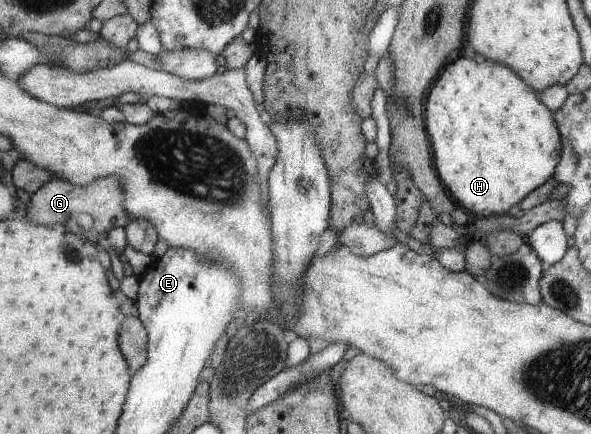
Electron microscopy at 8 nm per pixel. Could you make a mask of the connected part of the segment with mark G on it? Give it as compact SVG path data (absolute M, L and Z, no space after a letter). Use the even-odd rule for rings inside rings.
M116 176L100 178L94 184L88 186L74 186L68 180L49 180L48 184L42 185L36 193L32 195L28 204L26 218L35 225L66 225L79 237L82 236L92 242L104 242L105 234L116 227L125 227L131 218L124 212L123 194L120 190L120 182ZM80 214L90 214L93 218L93 227L89 230L82 229L76 223L76 218Z

